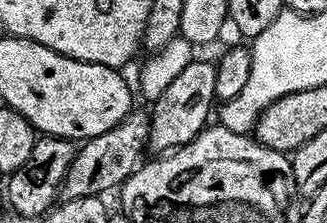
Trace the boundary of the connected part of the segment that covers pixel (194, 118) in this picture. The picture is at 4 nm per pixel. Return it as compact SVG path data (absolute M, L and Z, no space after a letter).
M196 61L165 89L165 93L154 104L155 116L149 119L149 147L155 150L156 156L162 157L168 153L174 153L180 147L189 146L192 141L208 126L213 112L217 107L215 97L215 72L216 68L211 67L202 61Z

